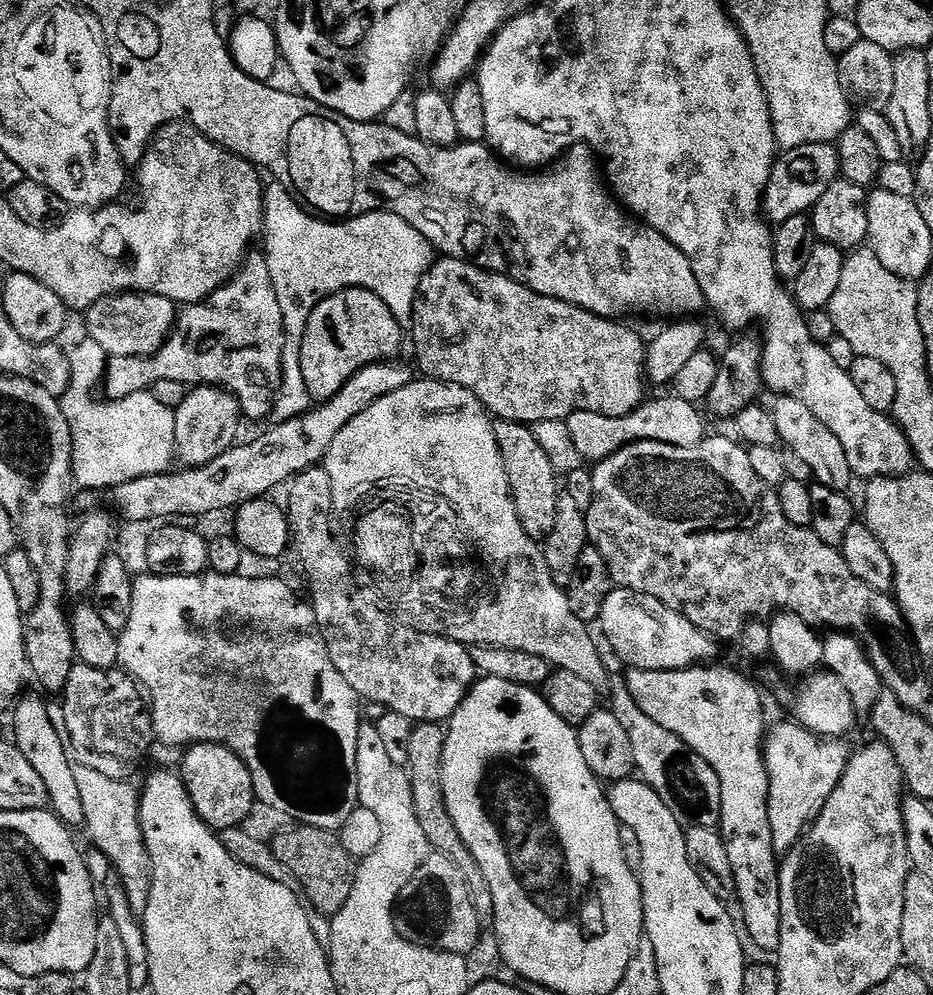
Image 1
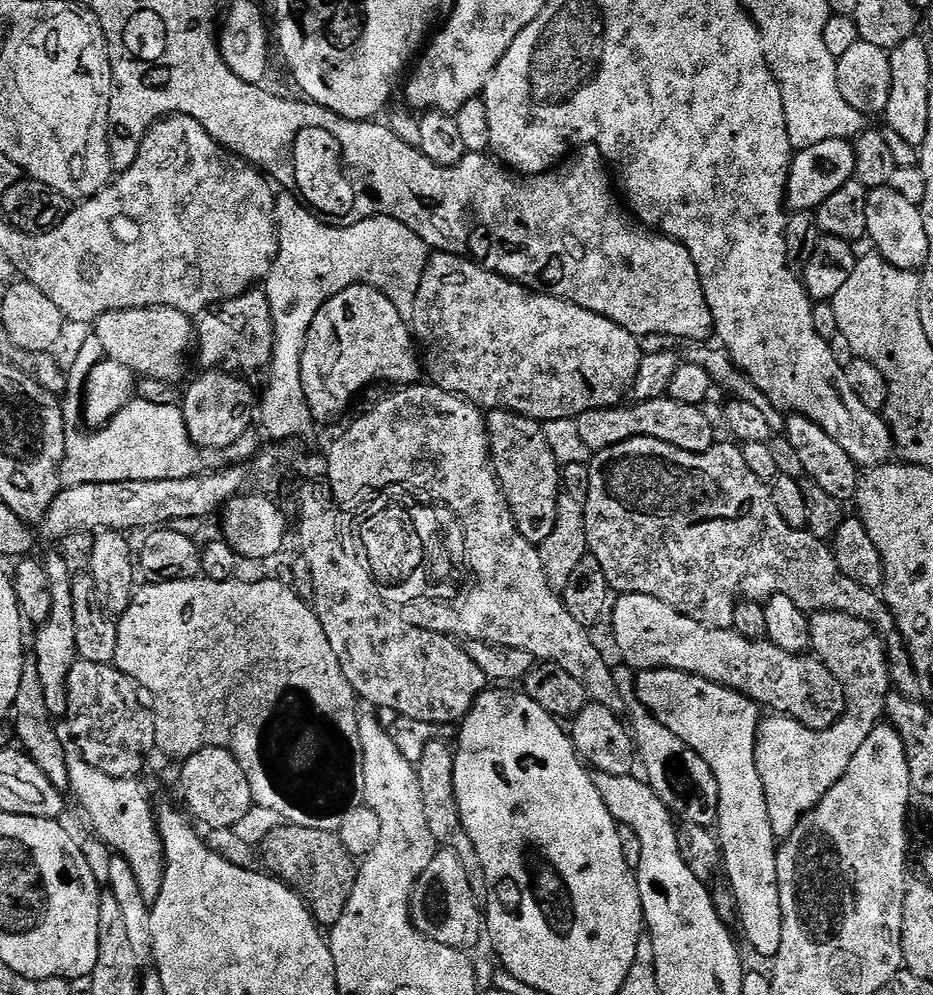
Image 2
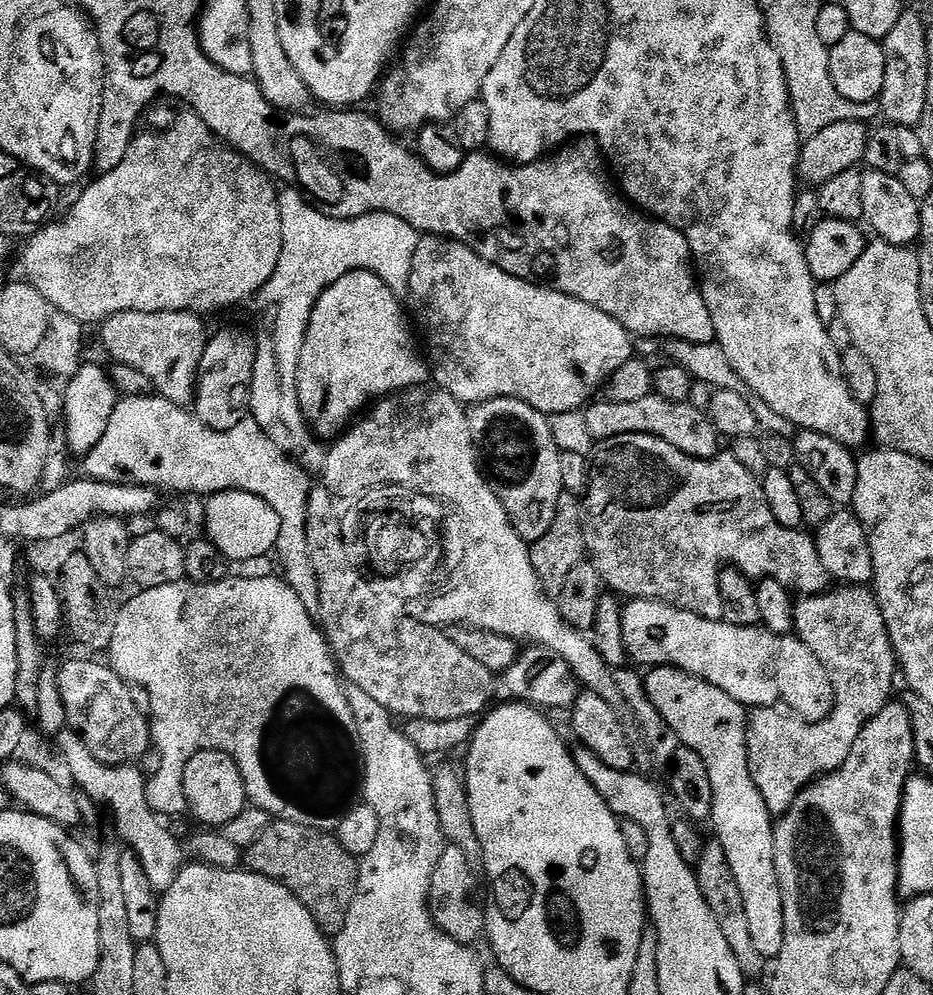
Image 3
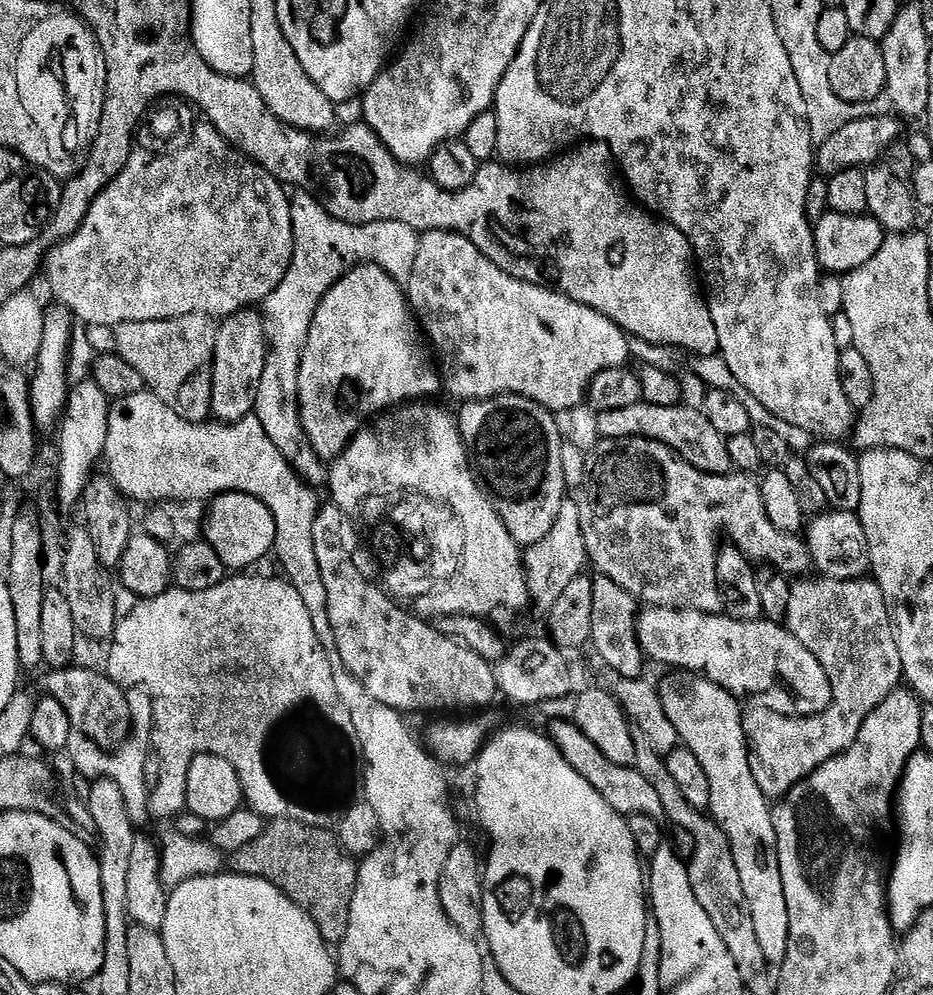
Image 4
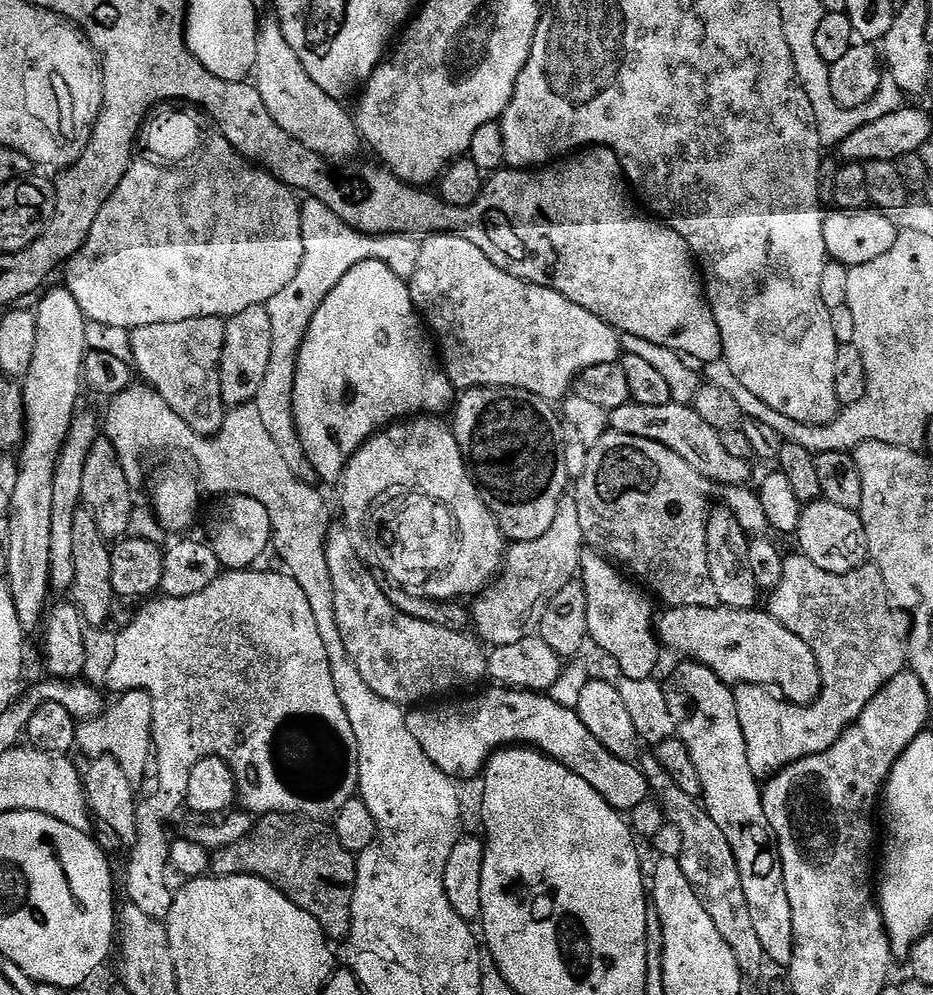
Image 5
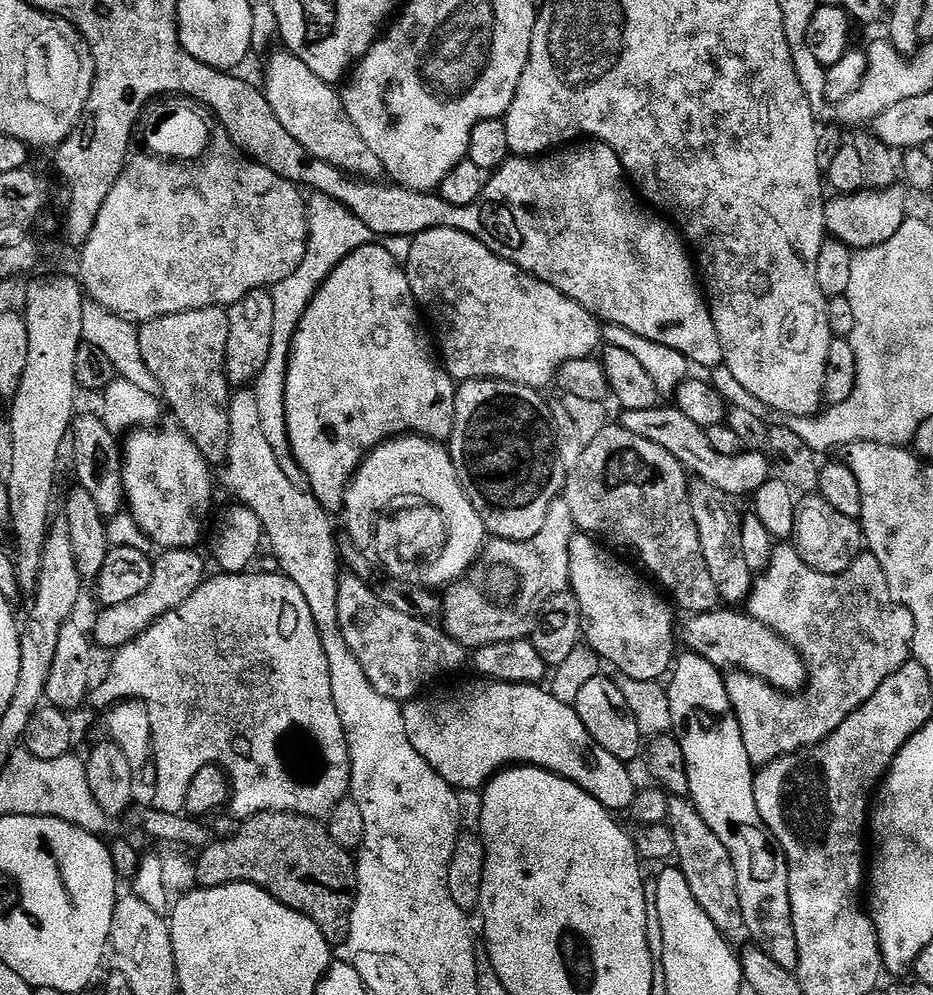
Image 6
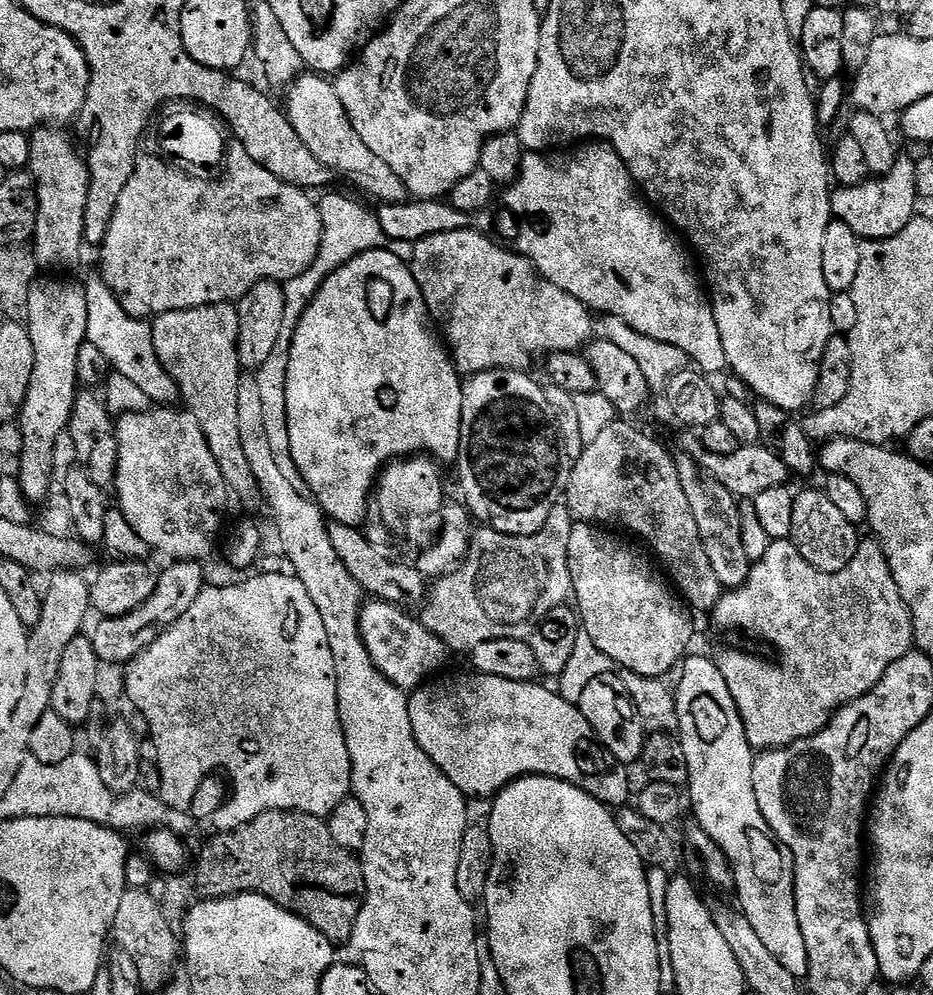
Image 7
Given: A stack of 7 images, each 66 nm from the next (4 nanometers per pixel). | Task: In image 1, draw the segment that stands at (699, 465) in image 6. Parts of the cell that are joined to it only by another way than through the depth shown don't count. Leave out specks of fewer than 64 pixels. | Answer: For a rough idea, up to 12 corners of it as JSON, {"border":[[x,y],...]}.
{"border":[[675,394],[625,416],[570,414],[585,462],[636,442],[698,446],[705,413]]}

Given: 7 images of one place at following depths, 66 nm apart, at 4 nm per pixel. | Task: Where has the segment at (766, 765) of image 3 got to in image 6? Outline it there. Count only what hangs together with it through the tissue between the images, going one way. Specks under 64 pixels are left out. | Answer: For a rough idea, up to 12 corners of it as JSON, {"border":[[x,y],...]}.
{"border":[[773,547],[746,612],[799,694],[725,675],[753,766],[821,744],[913,659],[878,558],[831,576]]}

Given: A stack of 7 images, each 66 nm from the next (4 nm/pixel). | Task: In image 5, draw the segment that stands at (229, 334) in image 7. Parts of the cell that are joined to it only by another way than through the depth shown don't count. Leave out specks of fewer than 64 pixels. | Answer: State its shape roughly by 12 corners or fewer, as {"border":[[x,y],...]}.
{"border":[[218,316],[131,329],[135,371],[200,436],[224,424]]}

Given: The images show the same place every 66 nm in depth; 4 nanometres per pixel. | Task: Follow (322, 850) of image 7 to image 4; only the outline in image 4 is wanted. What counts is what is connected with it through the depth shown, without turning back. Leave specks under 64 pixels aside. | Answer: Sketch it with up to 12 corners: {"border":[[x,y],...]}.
{"border":[[265,823],[231,853],[339,946],[358,864],[335,831]]}

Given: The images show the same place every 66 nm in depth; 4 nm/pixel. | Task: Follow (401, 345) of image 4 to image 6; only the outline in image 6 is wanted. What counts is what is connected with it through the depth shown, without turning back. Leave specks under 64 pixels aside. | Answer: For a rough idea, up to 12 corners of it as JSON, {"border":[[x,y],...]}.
{"border":[[353,247],[292,343],[286,422],[336,514],[372,449],[447,441],[407,271]]}

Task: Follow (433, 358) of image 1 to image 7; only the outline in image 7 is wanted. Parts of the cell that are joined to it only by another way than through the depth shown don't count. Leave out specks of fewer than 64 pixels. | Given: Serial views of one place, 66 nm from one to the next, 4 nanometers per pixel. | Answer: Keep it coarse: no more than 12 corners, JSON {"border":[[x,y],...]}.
{"border":[[491,235],[417,240],[461,377],[580,352],[589,308]]}

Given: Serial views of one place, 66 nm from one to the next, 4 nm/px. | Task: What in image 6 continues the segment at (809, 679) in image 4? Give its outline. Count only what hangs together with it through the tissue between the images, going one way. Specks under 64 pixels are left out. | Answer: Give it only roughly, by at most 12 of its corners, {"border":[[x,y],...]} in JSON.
{"border":[[740,610],[701,612],[682,632],[715,668],[799,694],[798,650]]}

